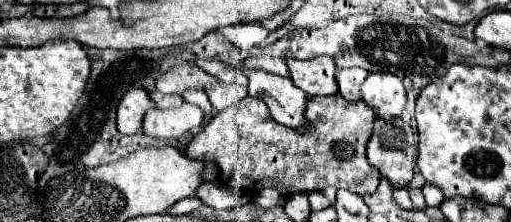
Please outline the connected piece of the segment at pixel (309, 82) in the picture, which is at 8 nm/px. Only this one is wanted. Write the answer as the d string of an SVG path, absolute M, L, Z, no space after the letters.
M318 56L312 60L288 60L286 64L290 68L290 78L294 86L304 90L308 96L330 96L338 92L338 84L334 78L336 66L334 66L334 60L330 60L330 56Z

